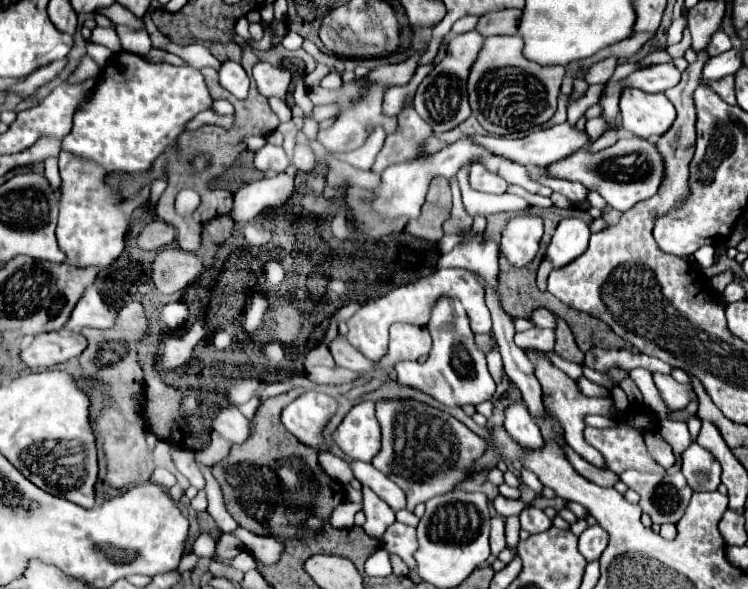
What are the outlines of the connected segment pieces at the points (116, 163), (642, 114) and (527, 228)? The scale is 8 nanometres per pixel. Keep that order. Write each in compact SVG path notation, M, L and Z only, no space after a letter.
M119 51L109 57L105 67L101 69L95 87L77 105L73 115L73 129L63 139L61 149L77 157L87 157L109 173L145 173L153 167L155 159L165 153L167 147L177 147L177 137L183 133L185 125L205 109L213 109L213 99L199 69L175 67L169 63L153 63L137 53Z
M627 87L621 95L621 127L637 137L663 135L675 119L675 107L665 93L645 93Z
M517 215L509 221L503 231L501 251L515 267L523 267L529 263L537 249L543 235L543 221L537 215Z

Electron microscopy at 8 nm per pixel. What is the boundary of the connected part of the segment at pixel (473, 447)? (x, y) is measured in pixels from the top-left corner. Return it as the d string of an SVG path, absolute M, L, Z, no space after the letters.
M379 399L377 419L381 423L381 453L373 459L373 467L407 493L411 513L417 503L451 491L485 451L485 441L461 421L415 399Z

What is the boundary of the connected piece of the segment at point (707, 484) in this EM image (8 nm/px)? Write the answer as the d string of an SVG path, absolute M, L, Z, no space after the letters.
M691 443L683 453L681 473L693 491L715 491L721 483L721 463L697 443Z

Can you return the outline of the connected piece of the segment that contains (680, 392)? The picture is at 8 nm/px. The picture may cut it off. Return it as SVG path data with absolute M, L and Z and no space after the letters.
M653 373L653 381L655 381L655 387L657 387L663 403L671 409L683 409L693 397L691 387L679 385L671 375Z

